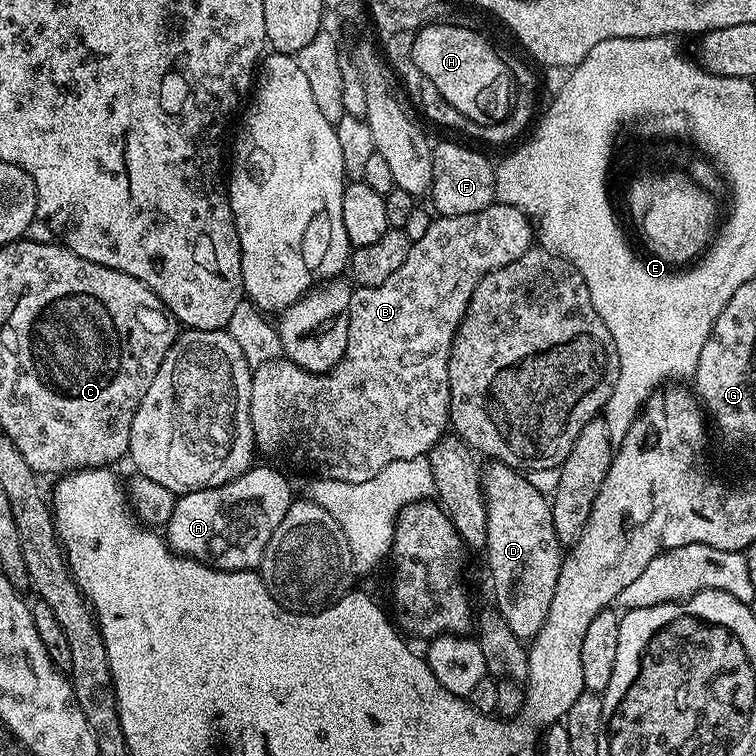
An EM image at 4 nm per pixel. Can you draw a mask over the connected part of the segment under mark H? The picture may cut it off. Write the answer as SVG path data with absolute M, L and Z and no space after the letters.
M452 23L427 24L416 33L412 57L418 70L422 70L425 81L433 84L458 114L466 114L466 118L479 124L505 120L514 107L514 84L512 88L507 62L482 33Z

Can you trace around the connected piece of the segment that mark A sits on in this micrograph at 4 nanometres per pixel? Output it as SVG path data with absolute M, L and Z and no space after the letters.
M259 466L249 468L238 478L217 488L177 495L174 514L170 514L166 525L168 547L181 556L189 556L191 560L197 560L203 564L209 564L211 568L221 568L227 572L259 569L260 560L266 550L266 542L270 542L270 534L278 530L278 522L286 518L286 510L290 510L293 499L292 488L288 485L287 478L278 469L259 468Z

